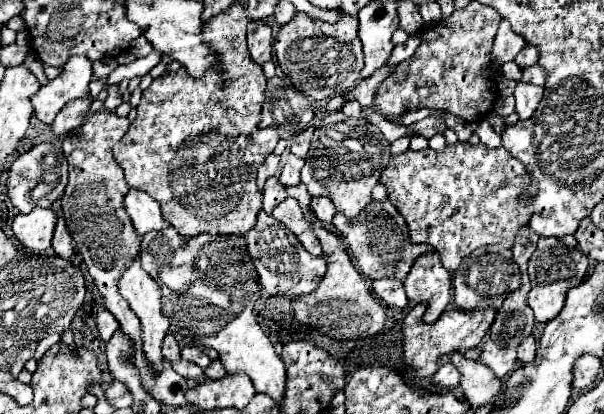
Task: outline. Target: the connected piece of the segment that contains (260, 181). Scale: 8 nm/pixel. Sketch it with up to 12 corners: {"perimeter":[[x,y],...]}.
{"perimeter":[[275,153],[257,169],[257,187],[263,189],[269,177],[277,175],[281,157]]}

